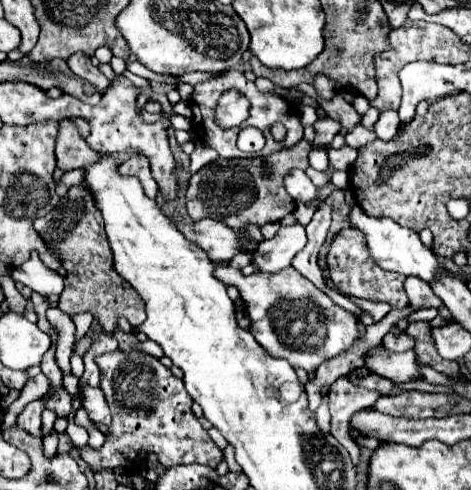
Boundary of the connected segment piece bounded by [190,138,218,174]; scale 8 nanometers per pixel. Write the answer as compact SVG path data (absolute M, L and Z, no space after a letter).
M196 138L194 144L196 144L196 148L190 154L190 172L192 174L196 174L202 166L206 166L208 162L212 162L212 160L218 158L216 150L212 150L210 146L204 146L204 142L200 142L200 138Z

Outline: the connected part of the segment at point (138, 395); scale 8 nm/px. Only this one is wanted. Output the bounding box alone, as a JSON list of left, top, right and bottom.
[80,350,222,472]

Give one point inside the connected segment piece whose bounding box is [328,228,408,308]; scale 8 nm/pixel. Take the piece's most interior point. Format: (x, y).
(351, 268)

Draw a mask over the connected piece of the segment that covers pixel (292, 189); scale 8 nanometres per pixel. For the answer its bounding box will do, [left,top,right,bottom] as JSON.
[284,170,316,202]

